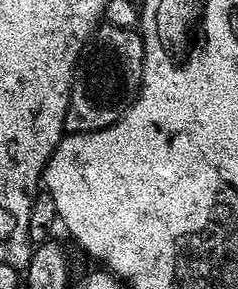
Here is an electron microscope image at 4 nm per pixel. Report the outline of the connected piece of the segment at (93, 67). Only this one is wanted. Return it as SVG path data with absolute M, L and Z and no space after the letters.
M98 25L79 59L69 99L67 126L73 132L106 130L114 126L137 101L145 67L145 39L136 29Z

